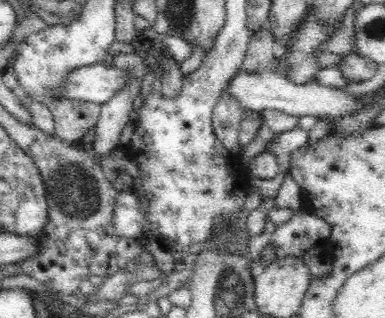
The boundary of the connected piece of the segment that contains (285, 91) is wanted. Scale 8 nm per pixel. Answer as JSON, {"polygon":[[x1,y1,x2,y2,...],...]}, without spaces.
{"polygon":[[240,69,224,85,221,94,224,92,228,96,236,98,236,102,240,104,242,111,261,112,264,109,271,109,280,110,299,118,306,115,315,115,319,119,322,119,322,117,338,119,344,113,350,113,350,111,358,109,358,98,348,94,342,88,322,86,316,80,303,83,302,85,294,84,286,79,286,76,274,72,272,69,260,73,252,73,251,71]]}

